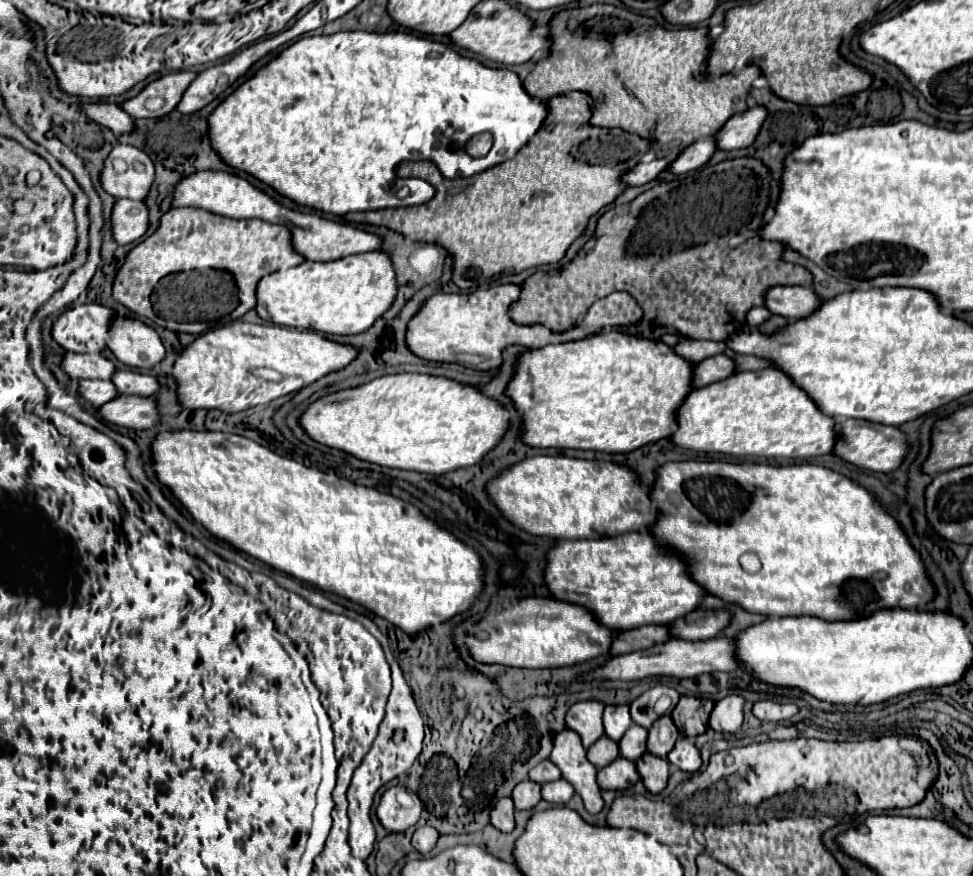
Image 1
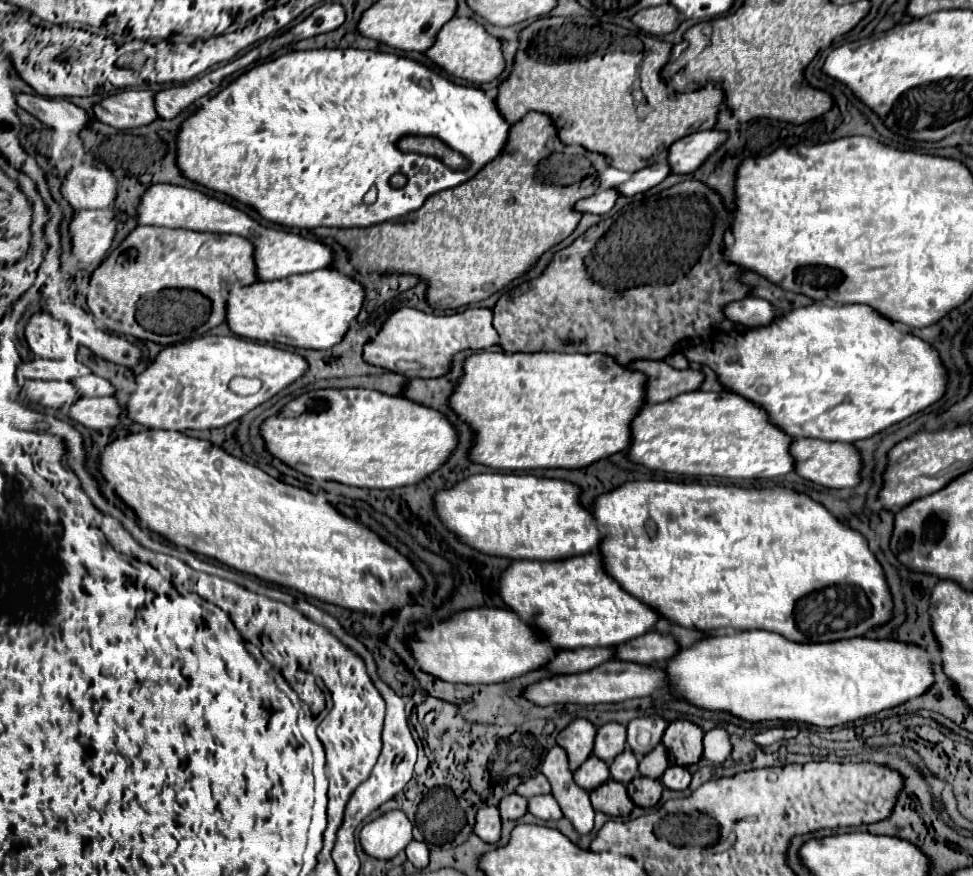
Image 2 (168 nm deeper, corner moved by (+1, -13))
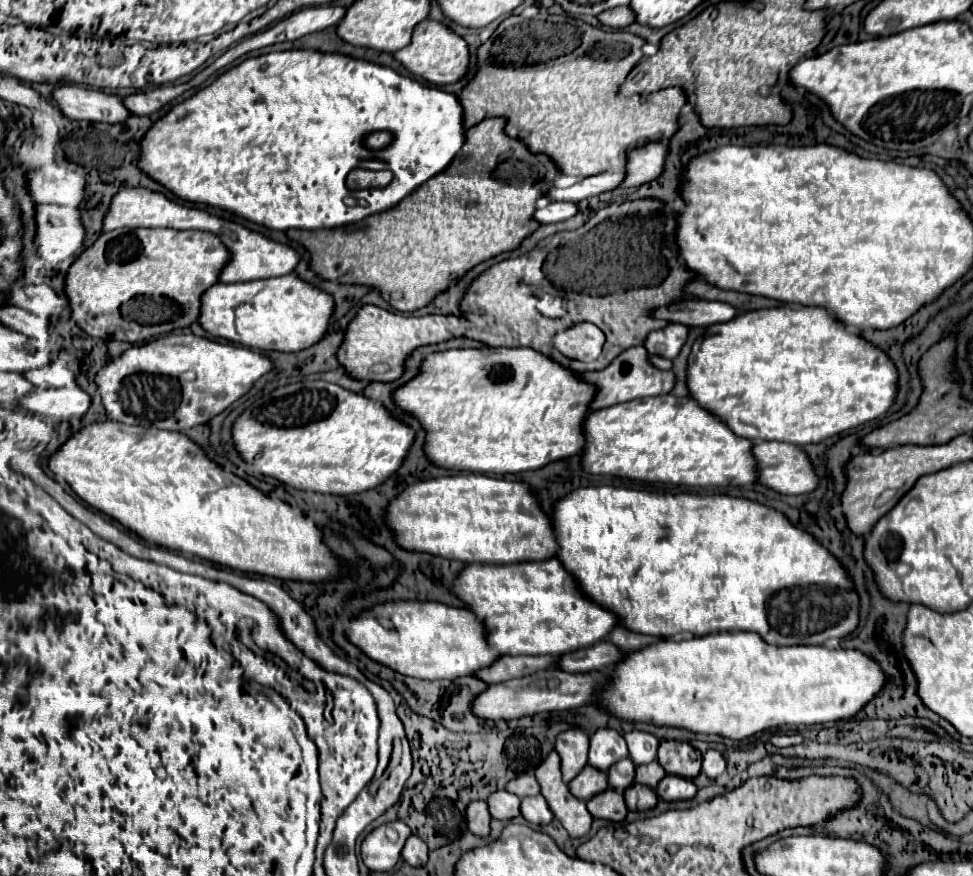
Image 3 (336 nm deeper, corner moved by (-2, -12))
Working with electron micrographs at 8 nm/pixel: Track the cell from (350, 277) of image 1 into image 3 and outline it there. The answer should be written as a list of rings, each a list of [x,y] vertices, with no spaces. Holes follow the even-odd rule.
[[[299,275],[247,283],[217,283],[201,297],[201,327],[213,337],[261,351],[303,351],[319,343],[335,313],[335,297]]]

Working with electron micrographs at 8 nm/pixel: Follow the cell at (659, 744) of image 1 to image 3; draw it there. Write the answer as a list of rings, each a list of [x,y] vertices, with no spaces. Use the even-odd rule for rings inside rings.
[[[651,761],[647,765],[637,765],[637,769],[635,769],[635,781],[643,783],[643,785],[649,785],[653,789],[657,787],[657,783],[663,777],[665,777],[665,771],[657,761]]]

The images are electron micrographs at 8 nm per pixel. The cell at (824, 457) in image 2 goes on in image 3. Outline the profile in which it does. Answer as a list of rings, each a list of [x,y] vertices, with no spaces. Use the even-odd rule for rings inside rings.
[[[761,441],[755,443],[755,455],[759,459],[759,481],[765,483],[767,487],[785,495],[809,493],[819,487],[821,479],[803,447],[793,443],[783,443],[783,441]]]

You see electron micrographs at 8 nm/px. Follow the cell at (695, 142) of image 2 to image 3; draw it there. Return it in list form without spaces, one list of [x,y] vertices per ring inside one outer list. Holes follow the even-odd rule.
[[[649,143],[629,153],[627,163],[627,179],[623,187],[639,187],[657,179],[665,171],[665,161],[669,155],[667,143]]]

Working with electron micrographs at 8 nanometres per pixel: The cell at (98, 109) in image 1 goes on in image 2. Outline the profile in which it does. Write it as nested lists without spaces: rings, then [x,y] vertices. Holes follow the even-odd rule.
[[[14,94],[16,104],[52,130],[80,132],[88,126],[88,114],[62,98],[44,98],[38,94]]]

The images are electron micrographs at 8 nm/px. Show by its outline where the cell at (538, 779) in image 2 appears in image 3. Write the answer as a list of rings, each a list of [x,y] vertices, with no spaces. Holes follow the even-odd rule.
[[[523,775],[507,783],[507,791],[515,793],[517,797],[527,797],[527,795],[539,795],[539,783],[533,775]]]

